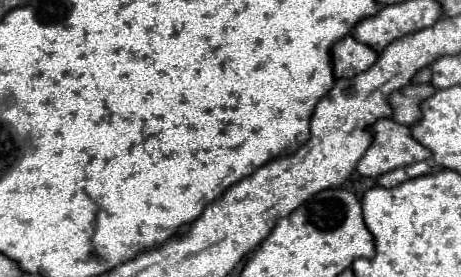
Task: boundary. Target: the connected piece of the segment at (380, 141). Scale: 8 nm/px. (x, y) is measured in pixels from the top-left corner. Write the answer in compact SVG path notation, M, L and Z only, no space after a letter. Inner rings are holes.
M379 119L375 121L371 127L367 127L367 131L373 135L373 143L369 145L369 149L365 151L365 155L361 157L361 161L357 163L357 171L363 177L373 177L377 179L379 175L399 169L399 167L407 167L413 161L427 161L431 159L431 151L425 149L423 145L419 145L413 137L409 127L395 123L393 119Z

